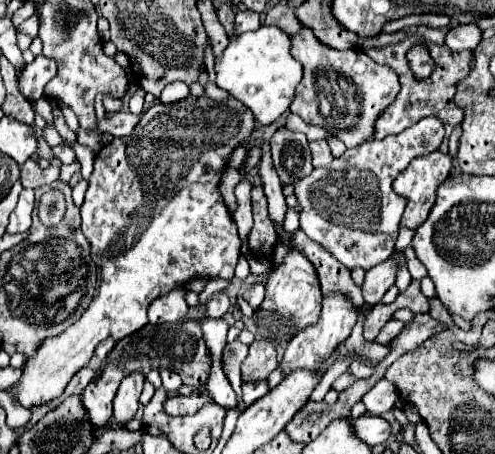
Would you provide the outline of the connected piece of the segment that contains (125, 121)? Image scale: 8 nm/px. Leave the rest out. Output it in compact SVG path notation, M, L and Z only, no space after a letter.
M97 95L95 98L95 113L97 113L97 125L95 125L95 131L99 133L107 133L107 135L113 135L113 137L125 137L127 133L133 131L133 127L137 125L139 117L141 115L133 115L133 113L125 113L125 111L119 111L119 113L113 113L113 115L107 115L104 111L102 98L106 95Z

